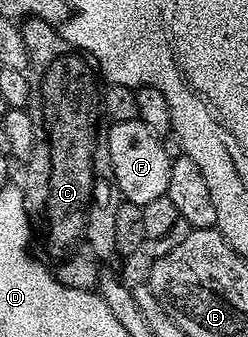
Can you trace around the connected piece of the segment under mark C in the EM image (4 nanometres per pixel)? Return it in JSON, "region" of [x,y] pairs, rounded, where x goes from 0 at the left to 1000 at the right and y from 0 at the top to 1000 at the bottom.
{"region":[[[113,50],[85,65],[97,134],[121,160],[113,220],[121,228],[121,315],[129,383],[145,383],[145,430],[121,469],[101,475],[105,629],[145,721],[169,730],[145,766],[202,813],[266,852],[391,855],[403,789],[423,769],[468,757],[468,620],[484,599],[476,558],[460,552],[452,478],[427,415],[419,332],[403,279],[403,223],[383,190],[310,139],[266,119],[222,71],[169,53]]]}

